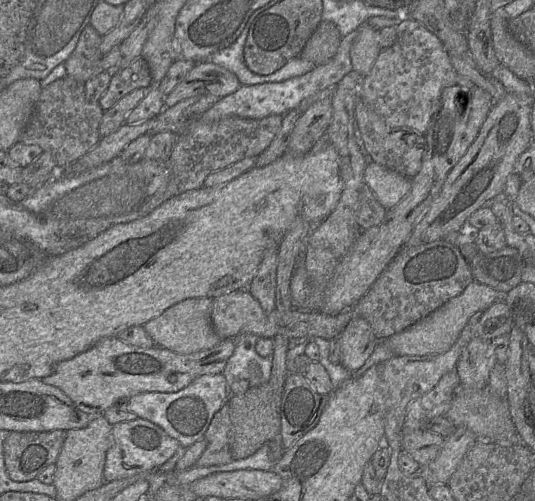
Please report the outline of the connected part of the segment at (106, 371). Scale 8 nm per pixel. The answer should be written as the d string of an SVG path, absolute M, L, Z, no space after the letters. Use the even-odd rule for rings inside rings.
M117 336L105 337L88 350L57 363L52 374L42 381L62 390L79 410L95 416L136 394L177 392L199 376L223 373L234 349L234 338L223 338L207 350L181 354L160 346L142 348L129 345Z

